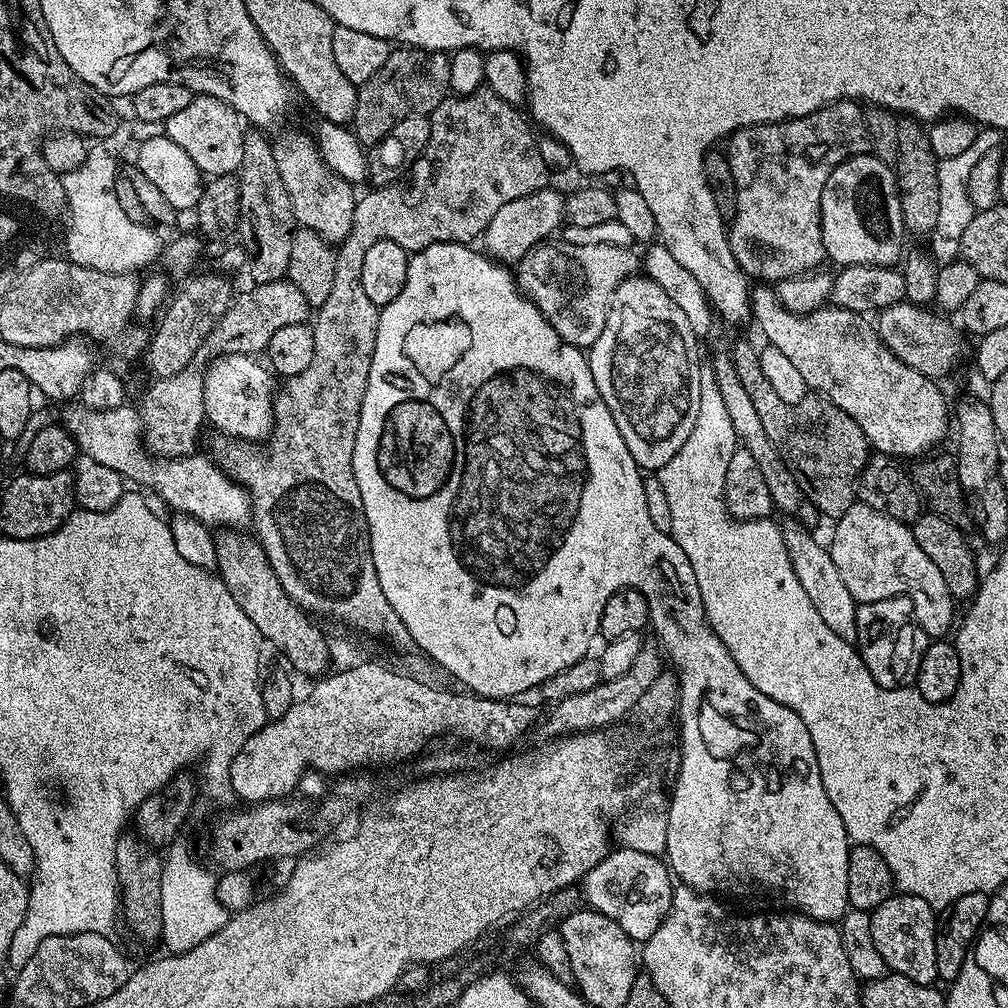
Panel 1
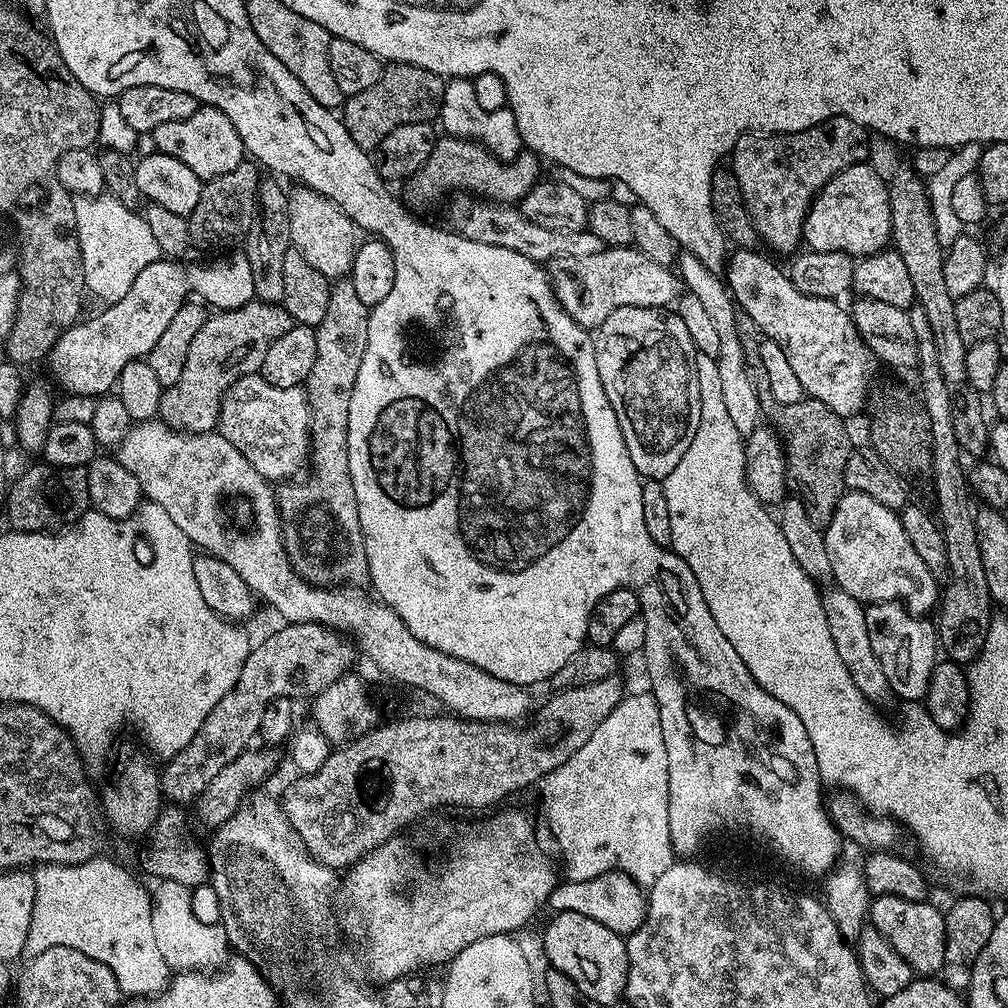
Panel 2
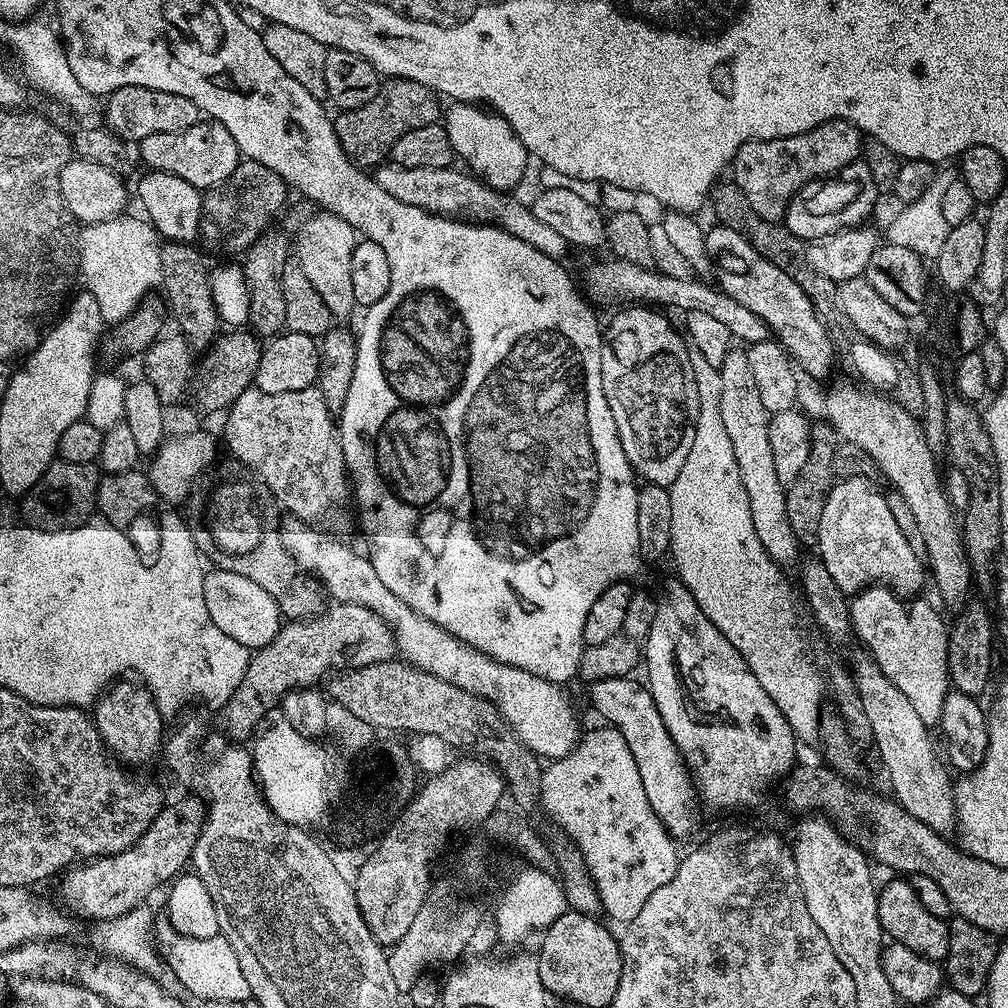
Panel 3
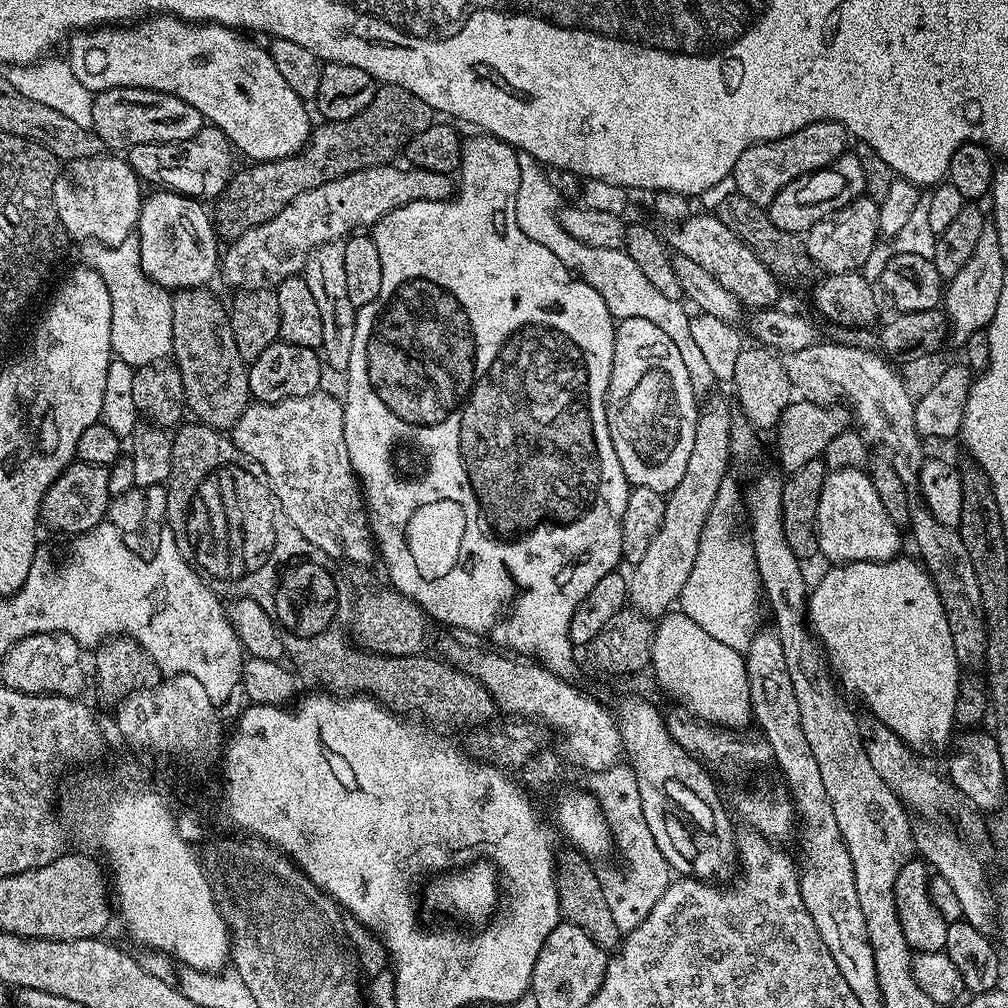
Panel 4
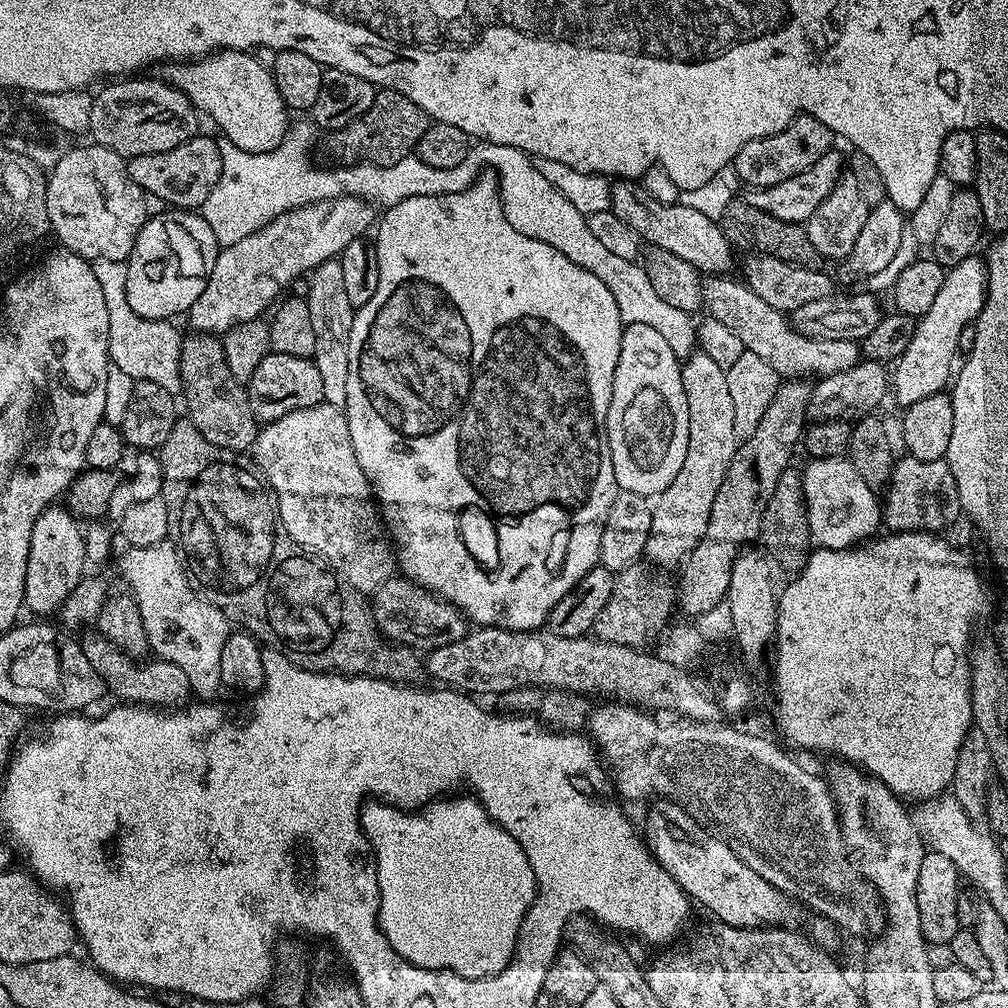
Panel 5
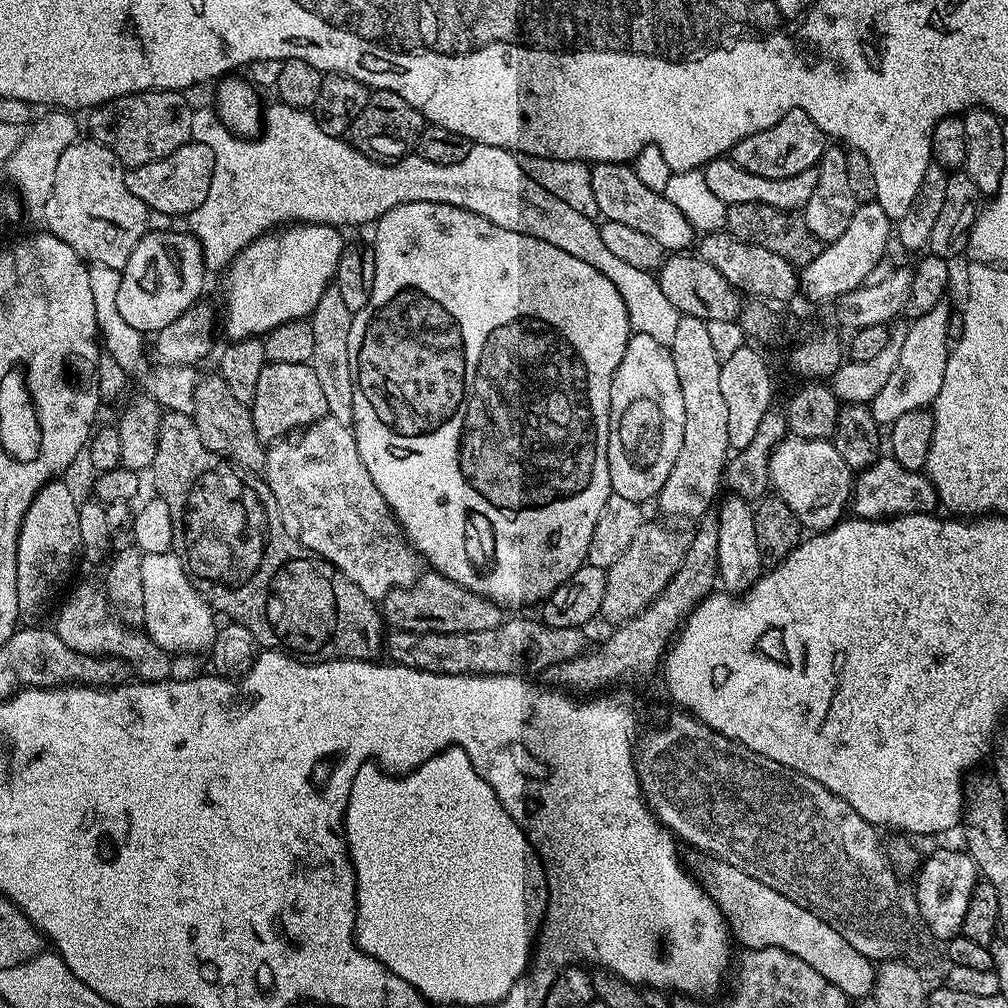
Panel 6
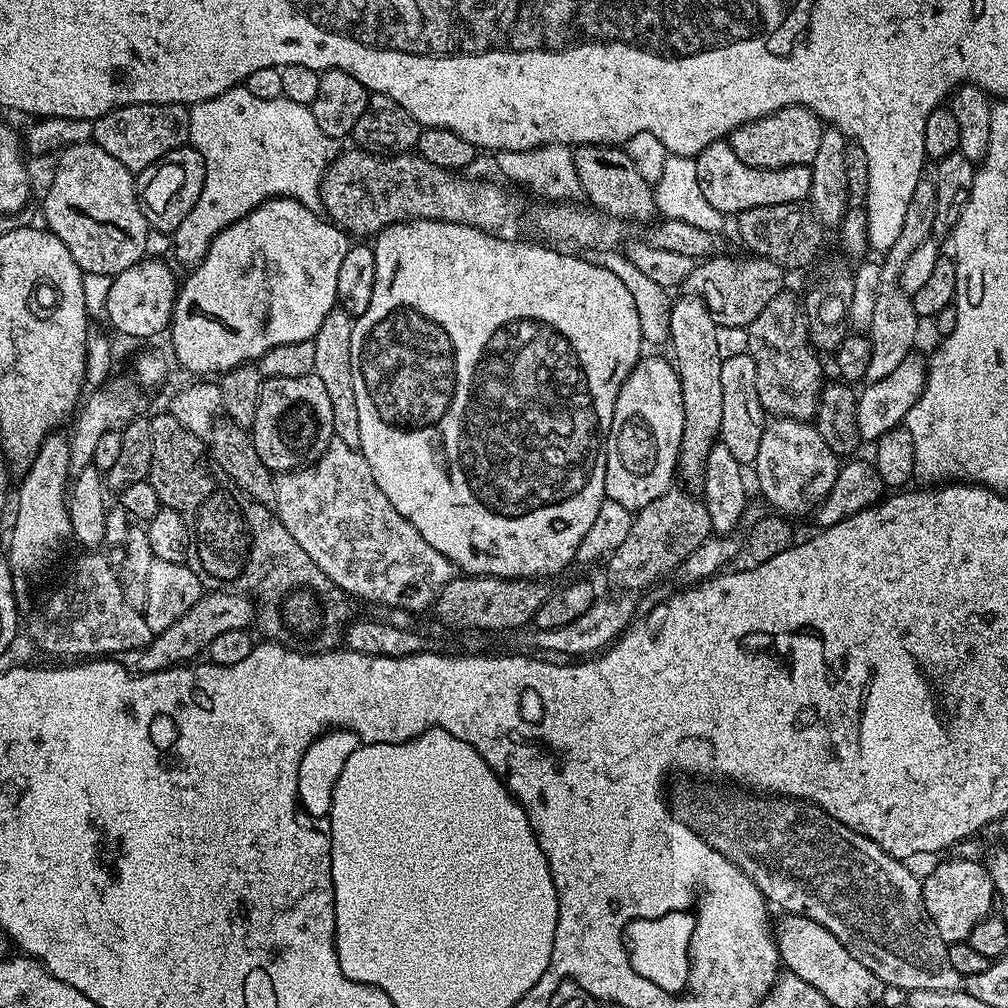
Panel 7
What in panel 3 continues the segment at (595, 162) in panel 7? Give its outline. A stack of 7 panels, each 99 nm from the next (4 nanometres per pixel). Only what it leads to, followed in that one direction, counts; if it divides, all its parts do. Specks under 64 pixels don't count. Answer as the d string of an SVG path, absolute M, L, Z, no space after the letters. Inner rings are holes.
M723 226L715 227L707 229L704 241L720 291L734 298L734 302L742 302L746 310L754 310L754 314L766 322L769 333L783 344L805 377L826 375L837 354L832 348L826 326L813 308L812 300L806 298L802 286L798 286L798 282L794 282L786 270L774 266L774 262L766 262L766 258L762 258L762 254L758 254L758 250L754 250L746 238L742 238L742 234L734 234L734 230Z

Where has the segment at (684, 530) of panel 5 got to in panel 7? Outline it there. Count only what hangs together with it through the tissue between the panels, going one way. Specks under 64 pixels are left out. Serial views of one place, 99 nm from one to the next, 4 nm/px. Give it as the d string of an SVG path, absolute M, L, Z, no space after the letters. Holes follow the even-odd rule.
M684 294L668 316L668 332L672 335L670 356L680 376L684 407L678 472L688 480L699 481L703 477L708 451L717 443L722 426L722 360L717 351L716 327L708 307L691 294Z

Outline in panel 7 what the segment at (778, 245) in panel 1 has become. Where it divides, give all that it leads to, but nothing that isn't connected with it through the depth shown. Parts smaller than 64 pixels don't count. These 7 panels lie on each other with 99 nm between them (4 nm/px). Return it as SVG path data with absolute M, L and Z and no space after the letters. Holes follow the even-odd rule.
M795 104L777 112L771 112L760 120L738 126L730 137L734 154L746 166L755 168L785 168L799 164L811 165L814 154L818 154L818 146L822 142L822 134L826 125L820 117L815 116L808 108Z

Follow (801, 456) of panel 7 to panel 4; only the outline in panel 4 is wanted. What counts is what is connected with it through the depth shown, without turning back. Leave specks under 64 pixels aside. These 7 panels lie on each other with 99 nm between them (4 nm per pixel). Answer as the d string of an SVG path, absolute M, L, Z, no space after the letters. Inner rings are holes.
M843 468L825 475L816 515L816 537L821 557L832 560L828 562L842 564L853 564L859 560L894 560L902 552L900 532L890 514L886 514L886 506L882 506L882 501L878 499L867 471Z

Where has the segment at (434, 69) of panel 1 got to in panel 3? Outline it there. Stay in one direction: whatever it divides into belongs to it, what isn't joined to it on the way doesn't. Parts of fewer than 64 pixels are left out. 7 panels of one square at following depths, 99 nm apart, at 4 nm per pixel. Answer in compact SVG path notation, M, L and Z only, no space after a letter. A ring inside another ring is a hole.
M388 78L381 83L378 94L366 102L366 106L350 108L341 111L339 115L335 117L334 123L342 150L353 164L372 170L391 157L392 144L398 142L402 134L410 134L410 130L418 130L418 126L430 126L439 121L442 100L429 88L422 86L422 82Z

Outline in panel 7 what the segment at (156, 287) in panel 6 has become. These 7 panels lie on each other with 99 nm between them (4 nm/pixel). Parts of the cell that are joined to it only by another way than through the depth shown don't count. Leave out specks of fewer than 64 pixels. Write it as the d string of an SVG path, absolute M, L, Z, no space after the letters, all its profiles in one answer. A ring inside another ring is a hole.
M145 258L128 270L113 277L110 290L107 291L107 310L105 317L122 334L134 338L150 338L167 331L171 325L172 310L176 304L178 282L172 278L171 270L160 260Z

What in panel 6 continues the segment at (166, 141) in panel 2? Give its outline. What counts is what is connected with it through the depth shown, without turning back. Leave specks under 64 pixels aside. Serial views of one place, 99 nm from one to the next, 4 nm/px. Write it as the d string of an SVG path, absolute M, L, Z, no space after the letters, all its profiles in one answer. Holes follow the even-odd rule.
M189 142L166 154L166 158L128 168L124 177L126 190L130 190L130 194L134 194L134 198L141 200L153 213L184 218L202 206L202 202L206 202L206 194L210 194L210 178L214 178L214 150L210 150L210 146Z

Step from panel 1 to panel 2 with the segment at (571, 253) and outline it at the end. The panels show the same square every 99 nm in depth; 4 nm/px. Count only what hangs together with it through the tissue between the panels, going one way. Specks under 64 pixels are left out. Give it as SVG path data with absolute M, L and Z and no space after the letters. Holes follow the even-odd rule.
M635 246L614 248L584 255L582 258L558 257L547 265L548 278L557 302L583 328L598 330L614 310L622 306L667 309L682 296L682 281L669 265L653 262Z

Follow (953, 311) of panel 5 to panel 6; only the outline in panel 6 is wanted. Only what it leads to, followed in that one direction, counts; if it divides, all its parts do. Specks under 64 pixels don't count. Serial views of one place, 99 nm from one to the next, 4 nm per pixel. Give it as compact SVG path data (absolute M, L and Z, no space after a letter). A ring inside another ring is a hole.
M945 301L922 316L915 317L905 329L902 351L894 371L887 379L886 385L875 395L869 405L876 422L890 426L894 421L909 413L910 410L929 407L937 398L945 377L946 362L950 350L948 324L950 308Z

